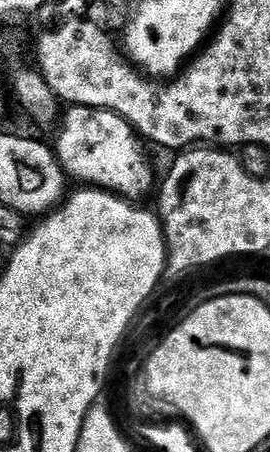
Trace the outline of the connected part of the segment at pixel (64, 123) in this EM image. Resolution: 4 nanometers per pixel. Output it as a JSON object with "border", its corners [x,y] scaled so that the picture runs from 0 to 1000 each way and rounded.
{"border":[[[267,232],[233,248],[215,272],[219,285],[200,332],[256,398],[300,396],[300,407],[419,423],[493,445],[530,442],[530,431],[559,418],[567,425],[563,361],[533,336],[537,319],[504,288],[437,250]]]}

